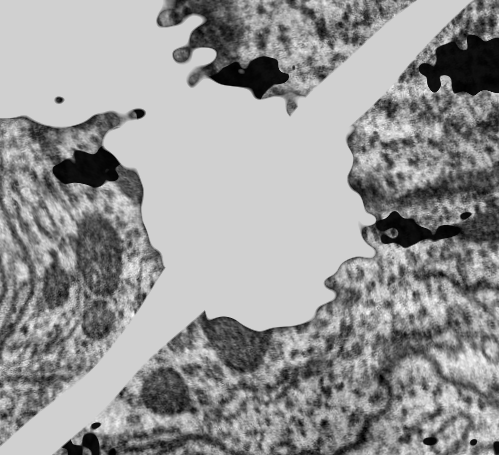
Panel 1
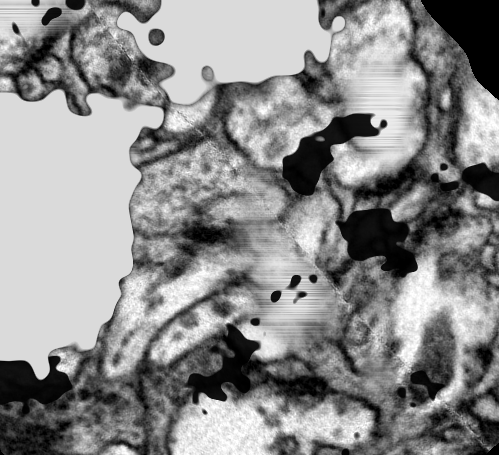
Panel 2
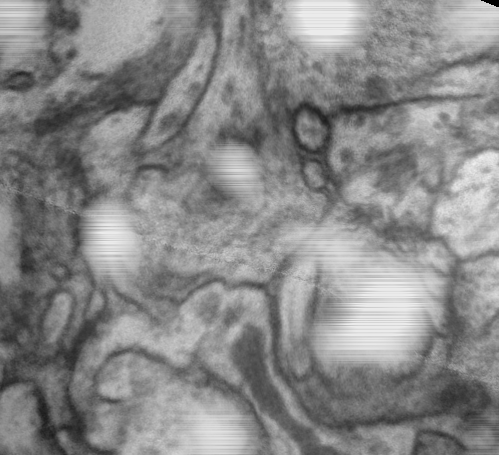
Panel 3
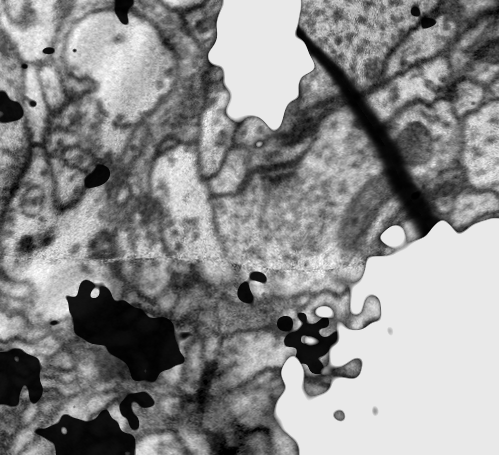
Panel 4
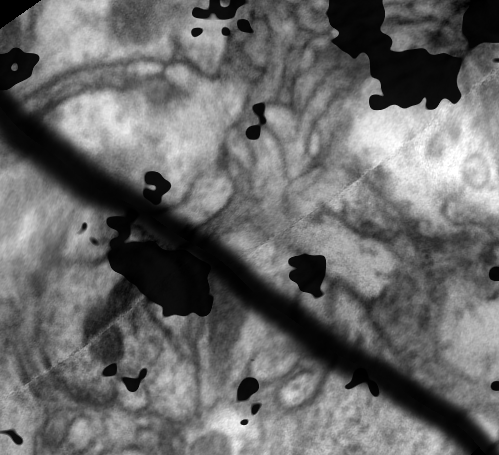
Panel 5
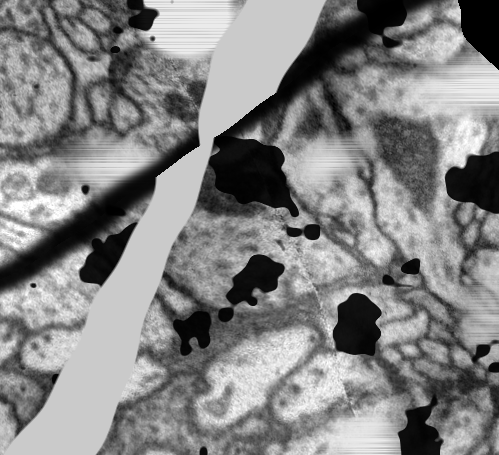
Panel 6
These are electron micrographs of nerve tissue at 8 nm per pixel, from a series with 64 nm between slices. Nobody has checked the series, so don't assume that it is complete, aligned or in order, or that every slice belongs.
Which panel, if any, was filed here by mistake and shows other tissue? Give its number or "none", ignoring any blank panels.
1

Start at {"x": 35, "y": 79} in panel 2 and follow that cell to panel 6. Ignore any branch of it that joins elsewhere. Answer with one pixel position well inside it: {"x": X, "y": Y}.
{"x": 100, "y": 98}

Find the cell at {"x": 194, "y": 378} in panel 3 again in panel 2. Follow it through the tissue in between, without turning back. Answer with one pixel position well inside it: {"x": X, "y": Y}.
{"x": 326, "y": 89}

